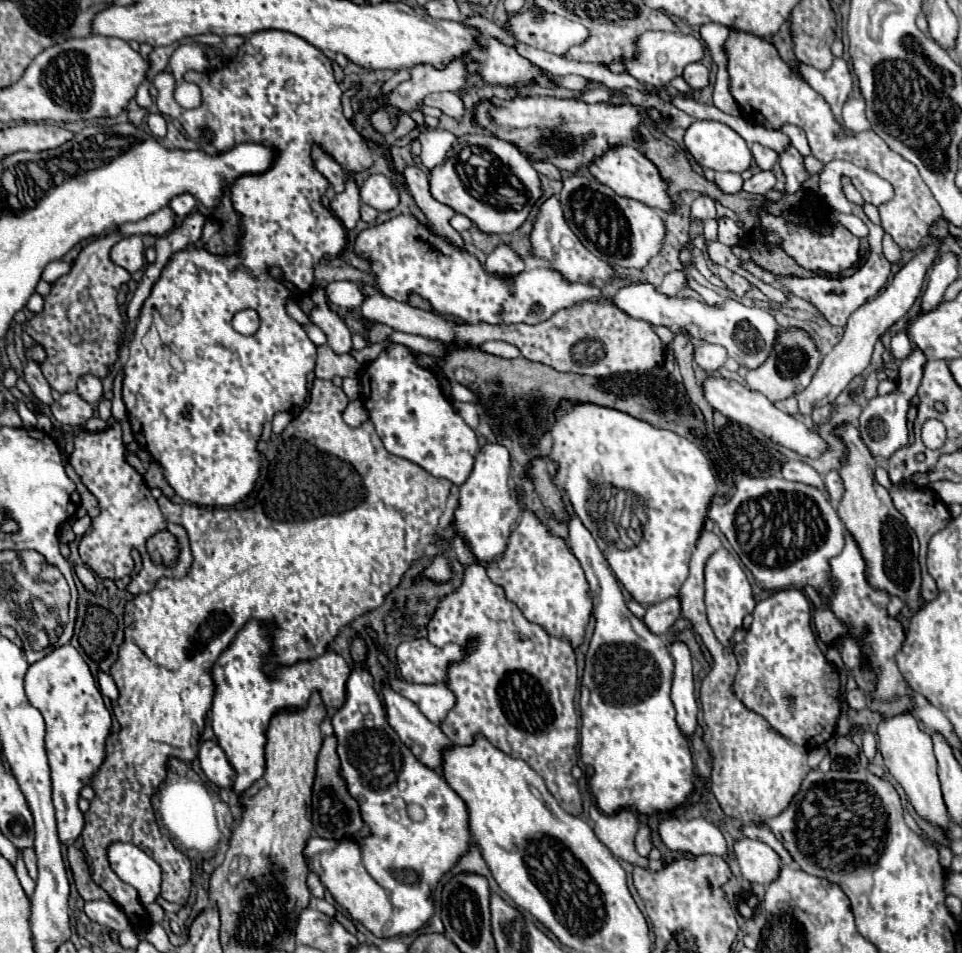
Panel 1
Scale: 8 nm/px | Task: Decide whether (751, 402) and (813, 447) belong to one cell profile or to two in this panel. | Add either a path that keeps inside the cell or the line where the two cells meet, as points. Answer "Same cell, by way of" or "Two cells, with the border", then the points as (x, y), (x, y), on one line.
Same cell, by way of (781, 427)

